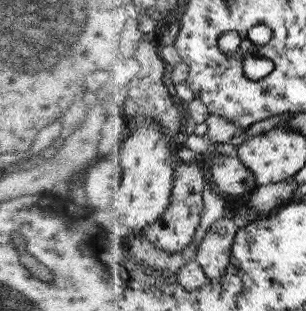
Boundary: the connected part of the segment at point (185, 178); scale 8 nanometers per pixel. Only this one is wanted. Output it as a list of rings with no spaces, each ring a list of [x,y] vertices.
[[[190,161],[187,163],[178,163],[176,169],[176,180],[174,186],[173,201],[165,216],[160,217],[145,235],[158,248],[162,248],[164,252],[176,254],[187,250],[194,245],[198,228],[202,224],[202,218],[205,212],[205,192],[206,181],[204,171],[202,171],[202,164],[200,161]]]

